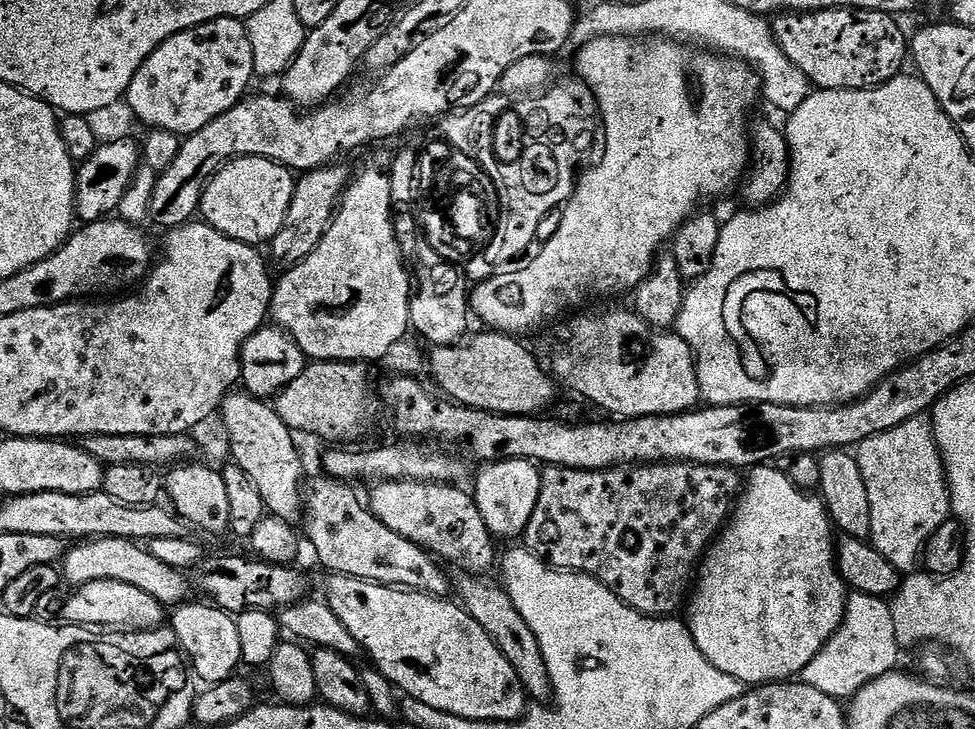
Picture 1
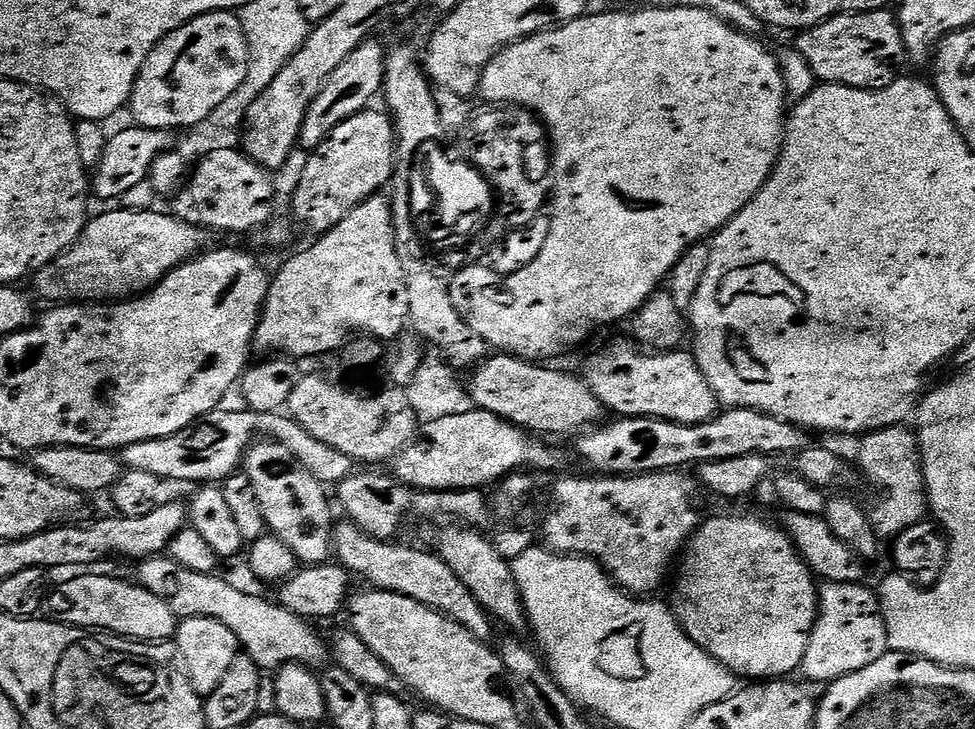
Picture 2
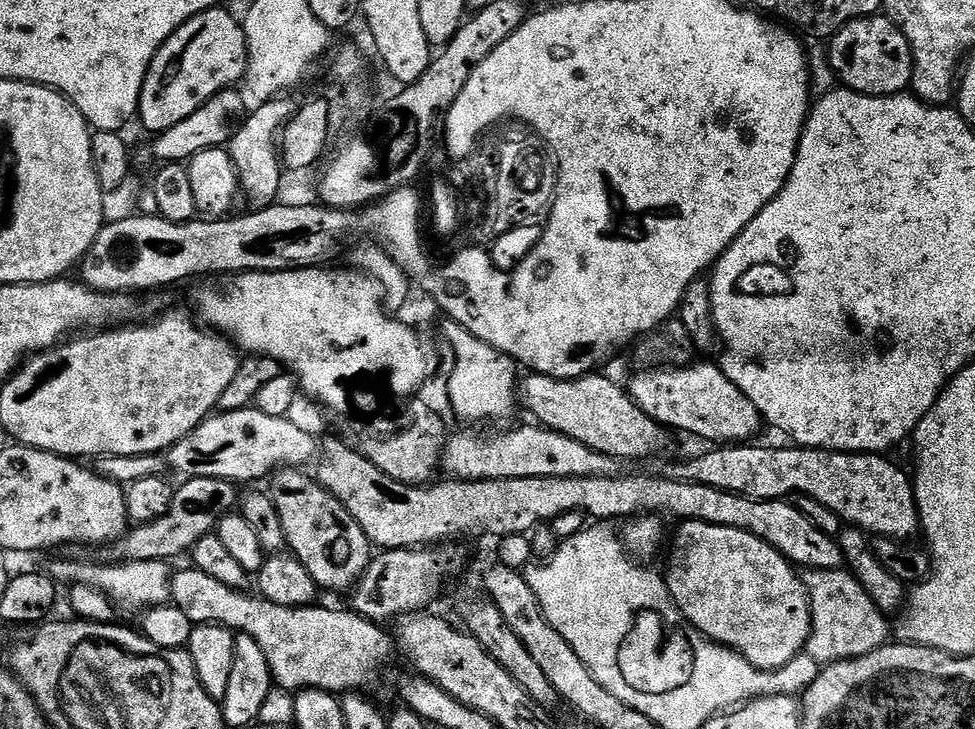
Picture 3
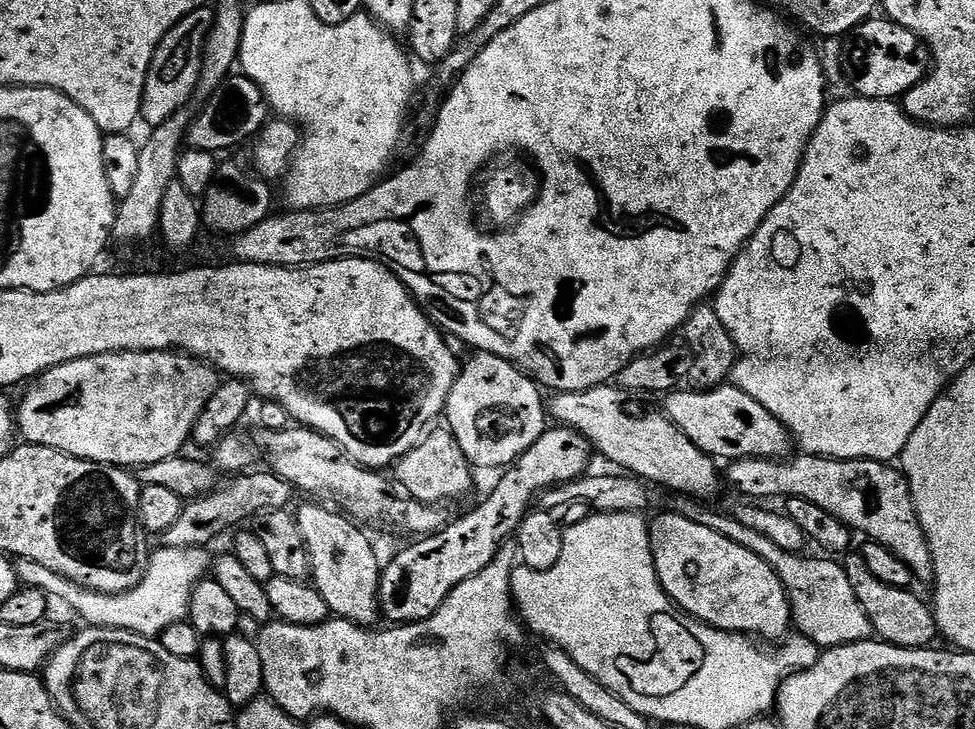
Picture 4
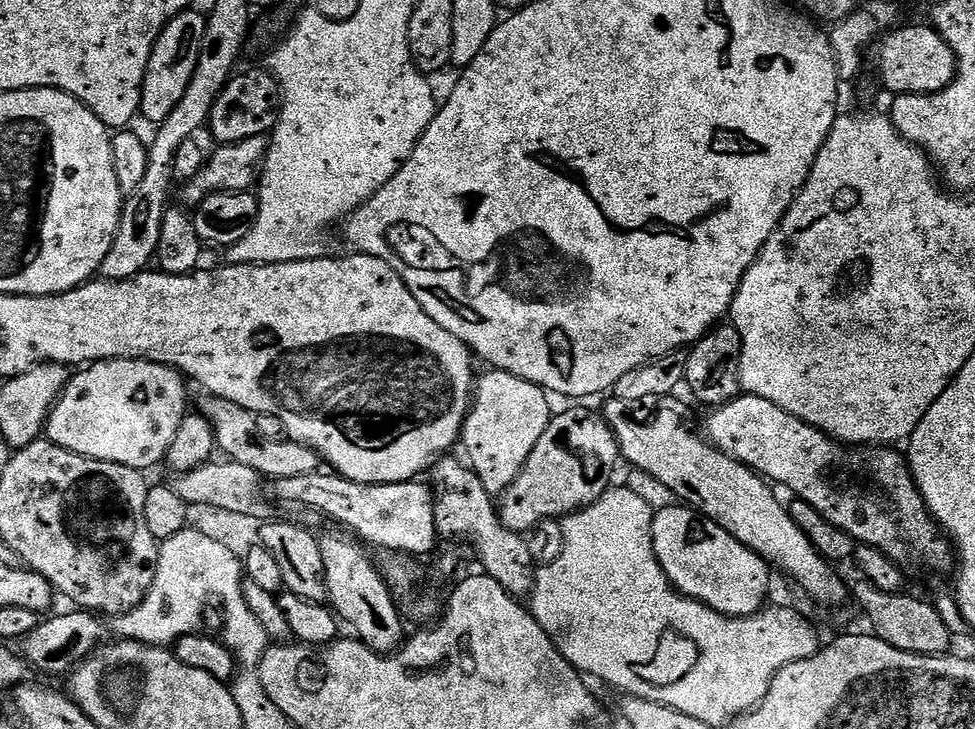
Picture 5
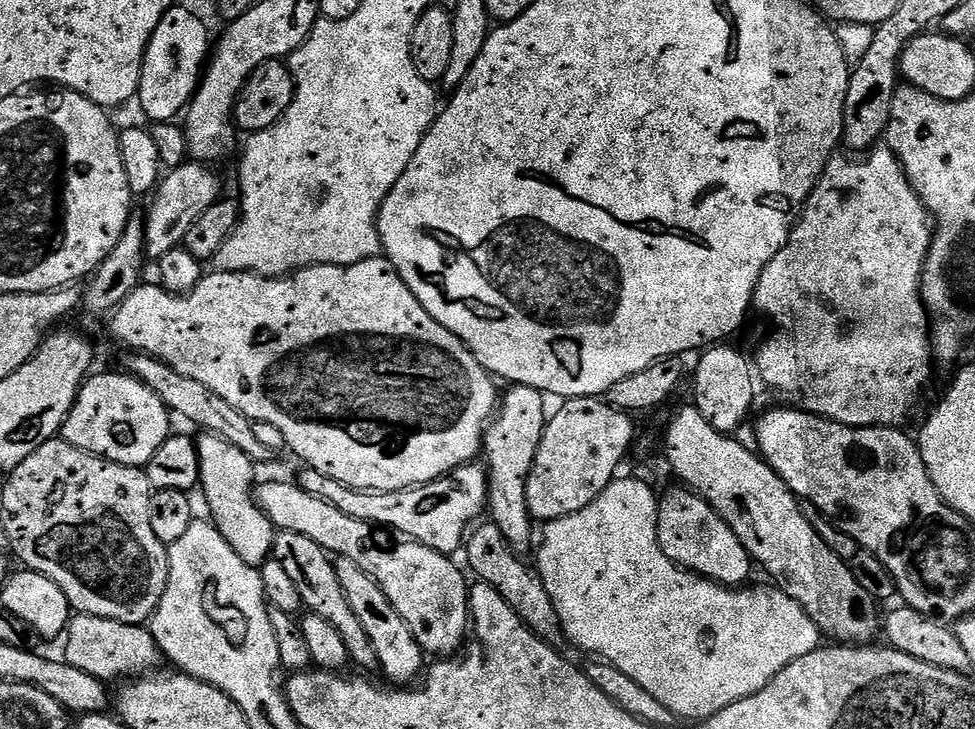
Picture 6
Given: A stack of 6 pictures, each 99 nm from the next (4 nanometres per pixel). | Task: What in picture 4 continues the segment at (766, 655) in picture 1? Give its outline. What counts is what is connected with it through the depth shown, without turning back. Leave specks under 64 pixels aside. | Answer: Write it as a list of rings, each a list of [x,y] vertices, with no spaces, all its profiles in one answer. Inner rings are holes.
[[[664,510],[664,513],[650,524],[654,566],[666,595],[676,607],[702,623],[723,632],[742,632],[749,638],[761,636],[764,640],[780,642],[789,635],[793,627],[791,602],[783,588],[778,574],[758,554],[751,553],[737,542],[722,537],[709,527],[698,526],[678,513]]]

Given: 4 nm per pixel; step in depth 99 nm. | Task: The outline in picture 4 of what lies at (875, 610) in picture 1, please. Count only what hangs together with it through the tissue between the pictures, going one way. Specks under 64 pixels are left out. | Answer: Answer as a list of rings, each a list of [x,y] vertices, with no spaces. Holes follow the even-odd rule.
[[[678,494],[670,499],[672,500],[668,504],[669,509],[678,513],[680,517],[687,518],[690,522],[697,523],[698,526],[709,527],[722,537],[737,542],[738,546],[743,546],[751,553],[758,554],[771,566],[771,569],[778,574],[783,588],[787,590],[788,600],[791,602],[793,627],[801,635],[815,642],[818,648],[824,650],[836,648],[838,645],[867,640],[873,635],[872,623],[862,609],[857,594],[854,593],[843,563],[826,556],[806,558],[805,555],[782,550],[780,546],[775,546],[774,542],[763,537],[756,530],[750,529],[750,526],[738,522],[735,515],[720,514],[712,510],[711,505],[698,501],[695,497]]]

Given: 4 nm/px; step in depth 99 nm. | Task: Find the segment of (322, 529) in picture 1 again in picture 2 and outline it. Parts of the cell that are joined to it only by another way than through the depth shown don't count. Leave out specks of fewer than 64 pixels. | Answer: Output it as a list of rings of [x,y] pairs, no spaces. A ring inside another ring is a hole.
[[[344,522],[344,525],[341,528],[339,525],[334,532],[334,556],[349,572],[365,576],[372,583],[369,585],[373,589],[396,592],[406,598],[416,599],[426,607],[449,616],[480,640],[491,641],[492,625],[494,625],[492,616],[485,611],[470,587],[462,582],[462,578],[446,564],[442,557],[432,550],[423,552],[420,548],[396,543],[400,542],[376,540],[356,523]]]

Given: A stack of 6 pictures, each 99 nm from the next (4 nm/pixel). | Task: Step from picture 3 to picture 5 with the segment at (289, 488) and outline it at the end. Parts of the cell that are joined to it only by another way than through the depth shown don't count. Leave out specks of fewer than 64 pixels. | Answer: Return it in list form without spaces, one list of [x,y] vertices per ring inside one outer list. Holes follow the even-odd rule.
[[[321,535],[319,537],[319,542],[322,546],[322,562],[326,565],[326,586],[328,587],[327,603],[347,627],[349,624],[349,626],[356,631],[353,633],[355,633],[359,639],[363,640],[366,647],[373,648],[375,652],[381,654],[391,654],[397,651],[406,639],[404,624],[400,621],[402,612],[398,607],[398,601],[394,599],[392,591],[388,589],[388,582],[384,578],[383,571],[381,571],[379,567],[376,569],[375,562],[364,553],[364,551],[366,551],[365,545],[357,542],[351,535],[340,535],[344,536]]]

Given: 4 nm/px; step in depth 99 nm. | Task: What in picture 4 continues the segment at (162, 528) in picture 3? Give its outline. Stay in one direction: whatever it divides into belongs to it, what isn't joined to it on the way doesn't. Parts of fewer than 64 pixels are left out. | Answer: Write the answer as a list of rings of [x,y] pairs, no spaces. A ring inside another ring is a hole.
[[[271,470],[264,472],[249,471],[237,475],[229,484],[221,483],[215,490],[197,496],[195,500],[185,503],[182,514],[170,530],[162,533],[162,544],[166,548],[204,548],[215,536],[233,529],[234,524],[251,521],[259,512],[269,512],[279,508],[287,509],[292,500],[294,489],[280,476],[275,476]]]

